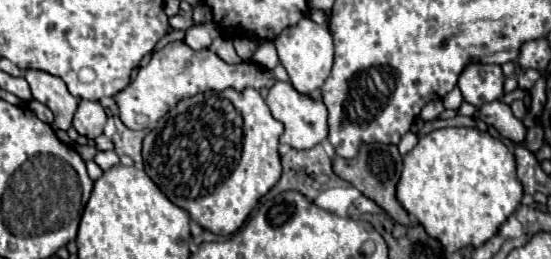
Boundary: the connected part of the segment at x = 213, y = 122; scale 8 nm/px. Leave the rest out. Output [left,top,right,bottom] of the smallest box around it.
[143,88,281,236]

